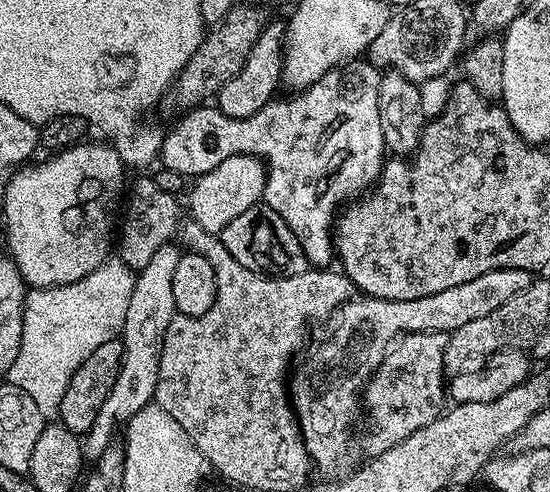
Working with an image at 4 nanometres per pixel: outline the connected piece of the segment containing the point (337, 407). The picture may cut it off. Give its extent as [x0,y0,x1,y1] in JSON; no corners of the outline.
[288,268,531,468]

